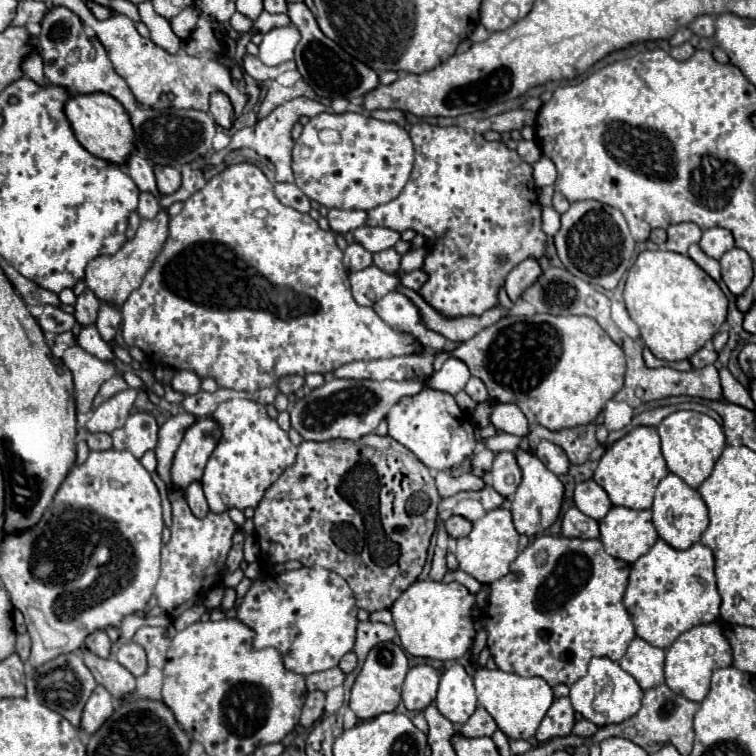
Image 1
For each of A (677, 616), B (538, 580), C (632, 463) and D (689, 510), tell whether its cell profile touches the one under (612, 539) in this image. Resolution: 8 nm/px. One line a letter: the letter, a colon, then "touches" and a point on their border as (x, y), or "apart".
A: touches (645, 552)
B: touches (612, 555)
C: touches (631, 507)
D: touches (653, 523)

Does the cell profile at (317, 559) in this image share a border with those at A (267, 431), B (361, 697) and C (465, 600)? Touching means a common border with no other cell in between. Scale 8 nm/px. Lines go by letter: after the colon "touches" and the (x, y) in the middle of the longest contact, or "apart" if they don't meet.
A: touches (277, 478)
B: apart
C: touches (401, 592)

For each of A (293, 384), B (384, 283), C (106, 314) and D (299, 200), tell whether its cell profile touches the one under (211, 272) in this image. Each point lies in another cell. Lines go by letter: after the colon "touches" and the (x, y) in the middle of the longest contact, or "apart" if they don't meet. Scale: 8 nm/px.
A: touches (288, 375)
B: touches (353, 296)
C: touches (120, 321)
D: touches (286, 205)

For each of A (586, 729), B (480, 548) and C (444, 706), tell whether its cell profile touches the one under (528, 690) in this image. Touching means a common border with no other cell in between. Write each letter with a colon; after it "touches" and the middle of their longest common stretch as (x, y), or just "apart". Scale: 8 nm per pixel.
A: apart
B: apart
C: touches (475, 691)

